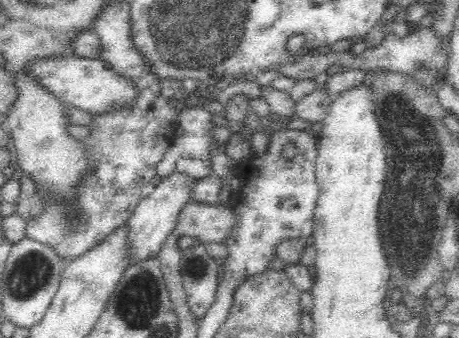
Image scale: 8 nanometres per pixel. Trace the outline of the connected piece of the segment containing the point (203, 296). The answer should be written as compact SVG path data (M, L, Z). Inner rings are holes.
M204 243L181 251L179 274L185 289L185 303L193 319L206 315L214 303L218 281L219 261L214 259L204 247Z

